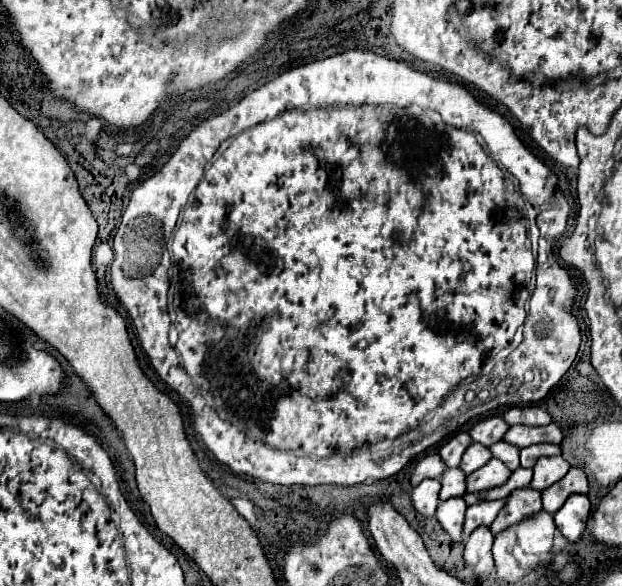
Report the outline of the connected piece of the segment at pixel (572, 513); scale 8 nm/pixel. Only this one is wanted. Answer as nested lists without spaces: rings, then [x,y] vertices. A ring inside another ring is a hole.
[[[573,495],[565,501],[565,505],[553,515],[557,529],[569,543],[577,543],[587,527],[587,519],[591,513],[591,503],[587,495]]]

